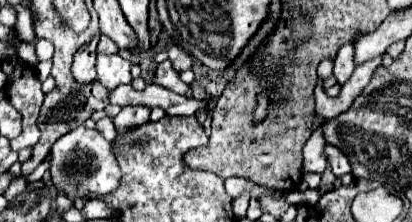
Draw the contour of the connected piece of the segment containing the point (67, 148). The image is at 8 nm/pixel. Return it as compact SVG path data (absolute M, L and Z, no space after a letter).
M84 126L76 128L56 140L50 148L50 180L54 188L58 192L64 192L64 196L72 204L76 200L96 200L114 192L120 186L120 178L122 172L112 152L112 144L104 140L98 130L90 130Z

